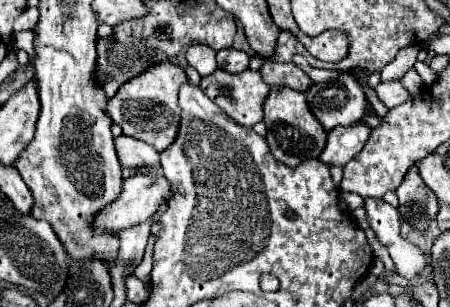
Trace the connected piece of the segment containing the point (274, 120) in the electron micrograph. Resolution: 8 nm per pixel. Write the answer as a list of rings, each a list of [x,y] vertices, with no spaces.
[[[270,87],[270,95],[264,101],[264,123],[270,153],[278,161],[294,167],[306,159],[316,159],[322,153],[328,133],[318,127],[318,121],[306,107],[306,95],[302,91],[294,91],[290,87]]]

